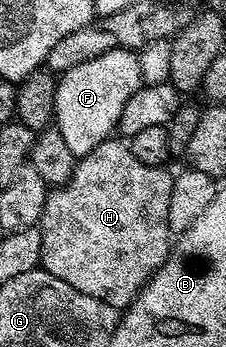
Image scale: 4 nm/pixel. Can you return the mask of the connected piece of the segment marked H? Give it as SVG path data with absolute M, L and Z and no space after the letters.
M118 137L105 139L100 145L96 145L96 149L92 149L92 153L81 156L75 162L74 172L67 183L62 187L53 188L46 196L46 204L40 224L42 232L41 270L52 273L52 277L60 277L60 281L64 281L64 285L72 285L72 289L80 289L80 293L88 293L88 297L96 297L100 301L119 309L129 307L130 302L141 293L143 285L161 269L164 261L170 256L172 232L168 225L168 201L172 197L174 175L168 172L169 170L166 167L144 165L144 161L138 160L136 153L132 153L129 142Z

